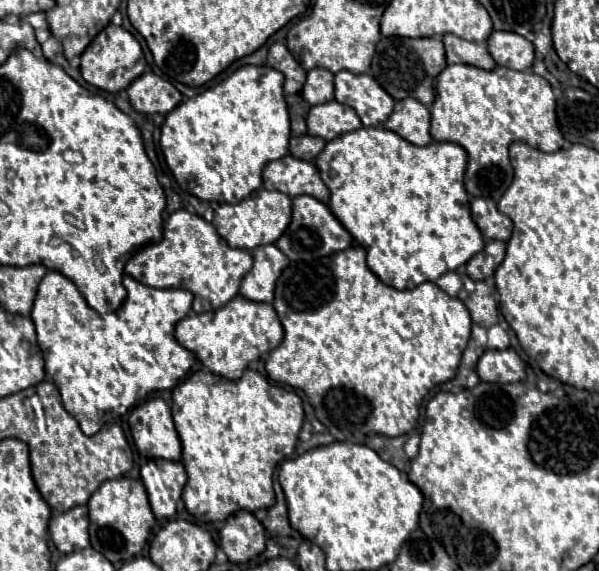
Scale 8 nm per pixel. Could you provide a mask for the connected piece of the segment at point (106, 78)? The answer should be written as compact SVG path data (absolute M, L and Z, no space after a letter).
M107 25L93 41L91 45L85 49L85 53L81 55L81 73L83 79L89 85L95 85L103 91L109 93L117 93L129 87L129 83L133 79L137 79L145 69L145 61L143 61L143 49L141 43L123 27L119 25Z

